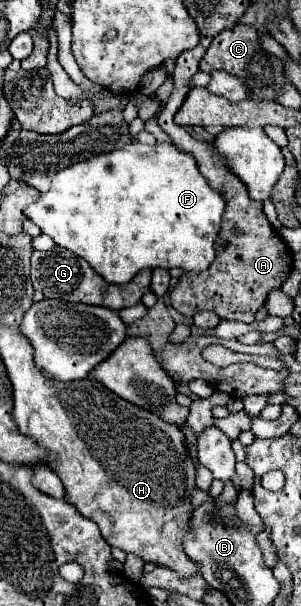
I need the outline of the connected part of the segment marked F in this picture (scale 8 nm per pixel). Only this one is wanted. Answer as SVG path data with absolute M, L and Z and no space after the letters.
M129 143L119 151L91 157L55 173L51 189L33 205L27 207L27 217L49 235L55 245L61 245L83 257L105 281L123 285L129 283L141 269L185 269L201 273L213 259L213 243L221 227L225 201L219 191L213 191L207 179L199 173L193 155L179 151L173 145L143 145Z

